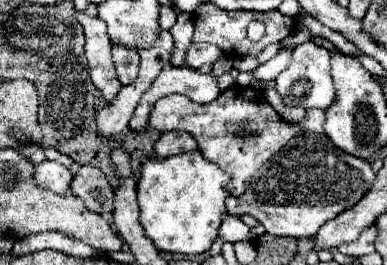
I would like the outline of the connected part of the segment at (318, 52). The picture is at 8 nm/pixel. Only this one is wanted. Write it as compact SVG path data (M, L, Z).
M303 42L293 50L293 60L289 68L285 68L277 78L275 78L275 88L281 94L283 102L289 106L303 106L303 108L323 108L333 102L335 98L335 86L331 80L331 52L323 46L317 46L313 42Z

